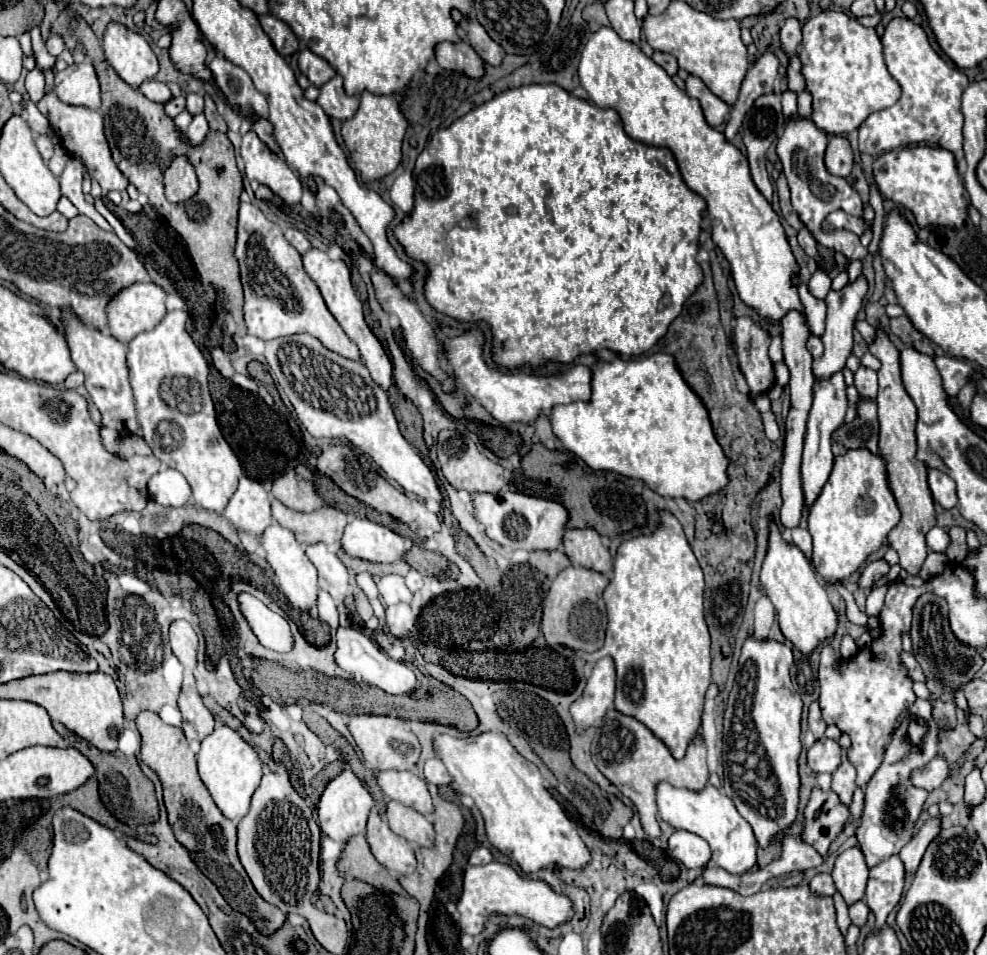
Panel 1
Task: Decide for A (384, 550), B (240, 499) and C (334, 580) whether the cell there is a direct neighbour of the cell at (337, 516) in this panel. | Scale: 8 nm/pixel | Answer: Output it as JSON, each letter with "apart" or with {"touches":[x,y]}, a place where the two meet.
{"A":{"touches":[343,532]},"B":{"touches":[271,510]},"C":{"touches":[318,542]}}

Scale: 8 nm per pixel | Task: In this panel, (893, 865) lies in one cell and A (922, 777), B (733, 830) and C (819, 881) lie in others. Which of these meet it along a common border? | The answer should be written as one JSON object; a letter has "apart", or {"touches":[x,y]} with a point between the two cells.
{"A":"apart","B":"apart","C":"apart"}

